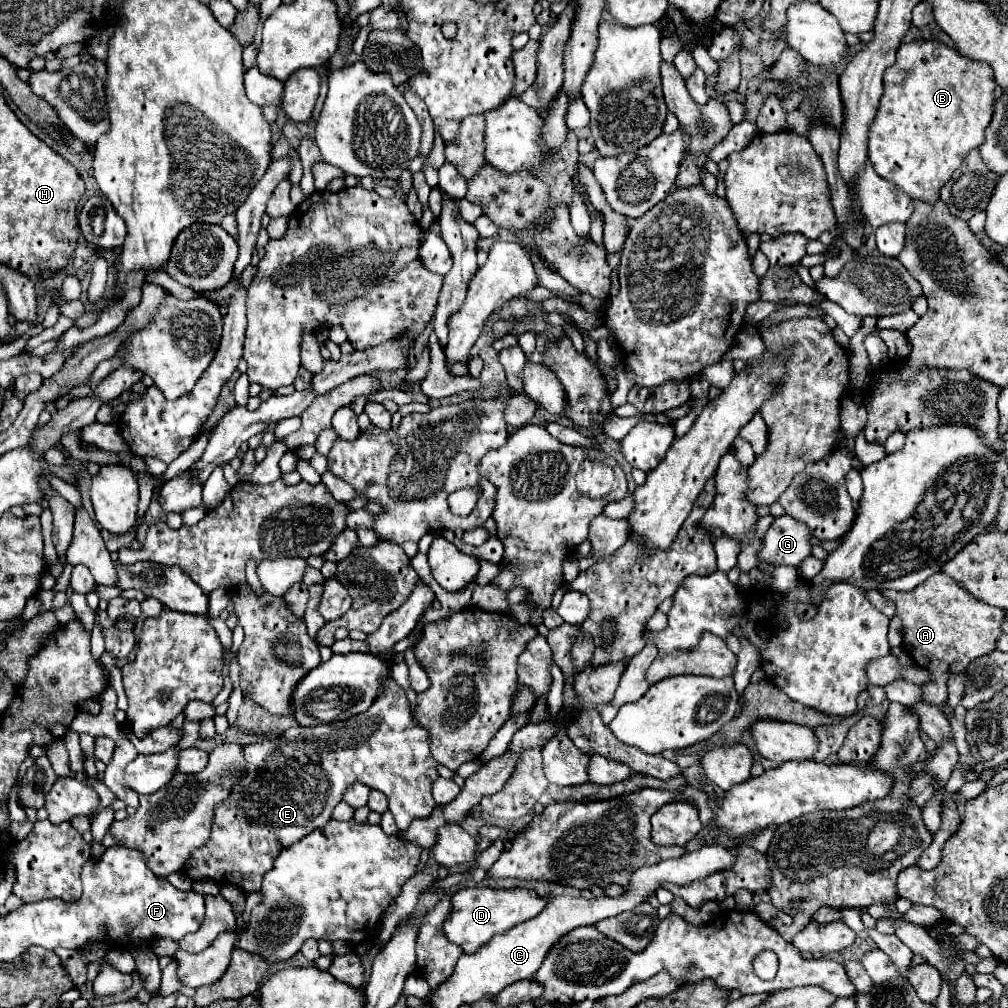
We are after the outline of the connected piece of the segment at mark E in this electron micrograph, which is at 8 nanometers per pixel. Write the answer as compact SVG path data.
M388 679L386 693L376 699L376 703L348 721L316 725L316 727L302 727L294 725L278 739L254 743L244 747L244 763L246 773L232 787L228 801L216 805L216 819L212 825L212 833L208 845L194 849L184 865L184 873L192 879L214 879L218 883L236 885L242 891L260 891L262 877L266 871L272 869L274 859L280 851L314 829L326 825L332 817L334 807L342 801L346 787L360 781L370 789L382 791L390 801L390 811L396 819L400 831L404 831L412 819L428 817L436 807L432 799L432 783L438 777L436 761L430 753L428 745L428 731L418 727L412 721L410 701L406 693L396 685L396 681Z

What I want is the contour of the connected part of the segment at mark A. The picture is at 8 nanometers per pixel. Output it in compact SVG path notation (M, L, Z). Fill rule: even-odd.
M934 573L924 585L918 585L912 591L882 591L882 595L896 605L896 617L902 621L904 651L918 667L930 673L930 679L922 685L922 701L942 707L948 701L948 679L962 673L976 657L986 655L996 647L1006 611L976 601L976 597L960 589L946 573Z

